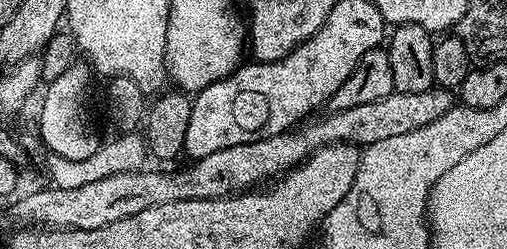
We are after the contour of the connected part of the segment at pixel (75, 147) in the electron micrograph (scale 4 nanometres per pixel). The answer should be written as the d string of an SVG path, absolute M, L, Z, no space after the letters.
M76 61L69 69L65 69L65 73L61 73L61 77L46 84L47 92L39 107L39 135L54 157L84 161L97 153L100 147L100 137L87 135L87 94L91 91L91 75L92 68L86 62Z

